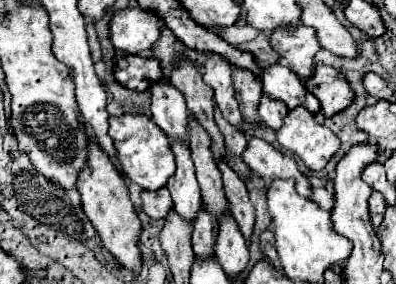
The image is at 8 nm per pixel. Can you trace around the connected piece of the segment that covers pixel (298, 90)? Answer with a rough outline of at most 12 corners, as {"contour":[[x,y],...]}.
{"contour":[[282,65],[262,71],[262,85],[270,97],[288,109],[304,105],[320,111],[320,101],[300,77]]}

